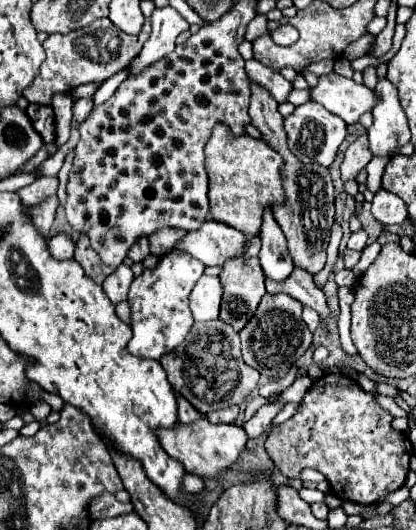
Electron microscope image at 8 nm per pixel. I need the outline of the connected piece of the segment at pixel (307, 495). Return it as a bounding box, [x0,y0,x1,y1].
[299,489,333,503]

